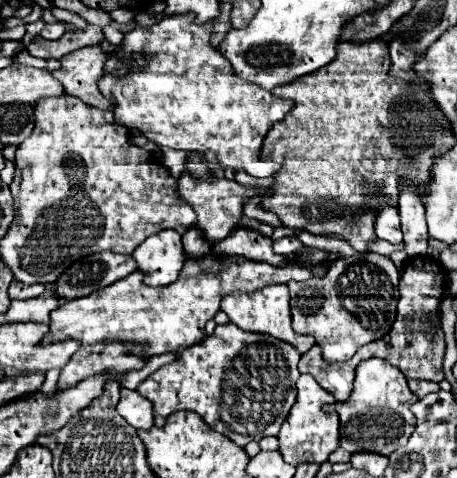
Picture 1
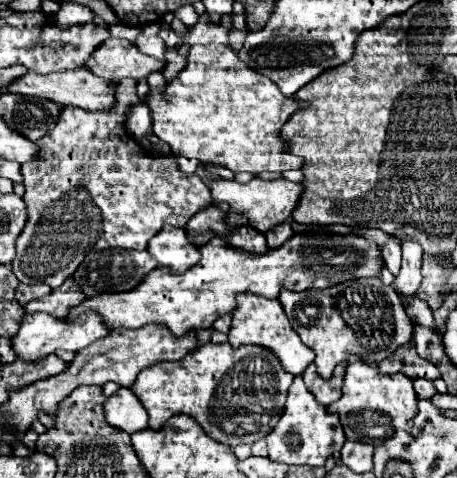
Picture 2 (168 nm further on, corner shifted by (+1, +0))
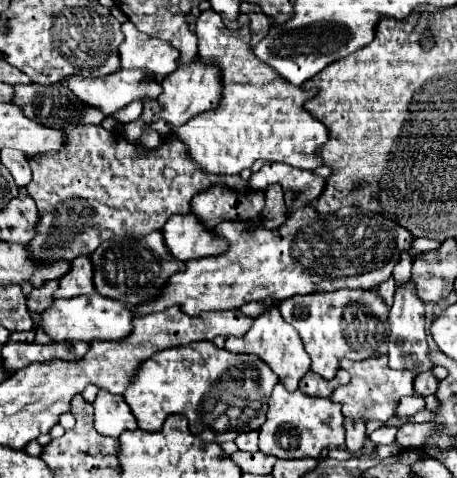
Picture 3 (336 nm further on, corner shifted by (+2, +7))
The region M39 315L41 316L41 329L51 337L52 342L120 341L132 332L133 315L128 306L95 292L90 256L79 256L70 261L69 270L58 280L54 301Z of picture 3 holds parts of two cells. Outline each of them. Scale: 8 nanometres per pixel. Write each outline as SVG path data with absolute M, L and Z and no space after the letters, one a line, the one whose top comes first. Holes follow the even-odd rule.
M79 256L70 261L69 270L58 280L58 289L55 290L54 298L72 299L93 292L95 288L90 256Z
M97 292L79 295L72 299L54 298L48 309L39 315L41 316L41 329L51 337L52 342L120 341L132 332L133 315L128 306Z

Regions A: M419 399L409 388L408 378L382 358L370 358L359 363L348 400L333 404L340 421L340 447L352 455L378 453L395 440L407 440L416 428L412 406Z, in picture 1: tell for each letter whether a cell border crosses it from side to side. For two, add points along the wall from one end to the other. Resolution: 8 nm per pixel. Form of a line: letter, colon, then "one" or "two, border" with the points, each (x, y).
A: one

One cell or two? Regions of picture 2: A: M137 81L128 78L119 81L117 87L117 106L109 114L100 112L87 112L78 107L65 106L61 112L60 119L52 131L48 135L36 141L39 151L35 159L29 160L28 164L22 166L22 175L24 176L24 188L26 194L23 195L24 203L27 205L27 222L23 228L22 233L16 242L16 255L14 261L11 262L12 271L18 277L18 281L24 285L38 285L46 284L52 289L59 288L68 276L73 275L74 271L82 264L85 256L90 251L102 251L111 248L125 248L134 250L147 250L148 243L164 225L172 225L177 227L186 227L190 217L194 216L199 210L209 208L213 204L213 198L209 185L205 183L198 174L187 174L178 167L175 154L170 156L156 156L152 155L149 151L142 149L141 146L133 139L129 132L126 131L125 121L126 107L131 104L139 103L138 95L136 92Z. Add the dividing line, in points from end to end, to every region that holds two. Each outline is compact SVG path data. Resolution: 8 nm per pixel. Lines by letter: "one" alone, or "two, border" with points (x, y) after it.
A: one

